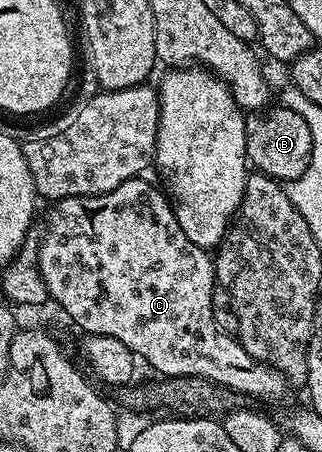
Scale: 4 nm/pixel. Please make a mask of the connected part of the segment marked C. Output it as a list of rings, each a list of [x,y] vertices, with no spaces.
[[[138,178],[123,182],[115,190],[102,196],[68,196],[56,201],[50,207],[53,209],[49,212],[49,225],[46,226],[45,237],[42,238],[41,244],[39,243],[37,248],[37,265],[49,291],[49,300],[52,303],[57,303],[82,328],[82,333],[90,336],[119,338],[119,342],[123,342],[123,346],[130,348],[134,356],[140,358],[144,363],[146,360],[155,371],[162,372],[162,377],[194,376],[197,380],[206,380],[230,393],[238,392],[241,396],[250,396],[253,400],[283,399],[288,392],[291,392],[290,385],[285,383],[283,374],[279,374],[274,368],[251,358],[251,354],[247,354],[247,350],[243,350],[240,340],[223,334],[223,330],[219,330],[219,326],[215,326],[211,310],[211,294],[215,287],[214,261],[206,249],[195,246],[195,242],[191,242],[191,238],[187,238],[187,234],[183,234],[183,226],[179,226],[179,222],[175,218],[168,195],[160,187],[157,188],[152,188],[145,178]]]

